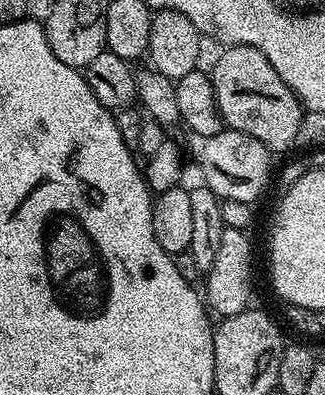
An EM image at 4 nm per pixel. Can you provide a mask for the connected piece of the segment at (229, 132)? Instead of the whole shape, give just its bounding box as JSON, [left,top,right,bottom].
[199,127,272,205]

